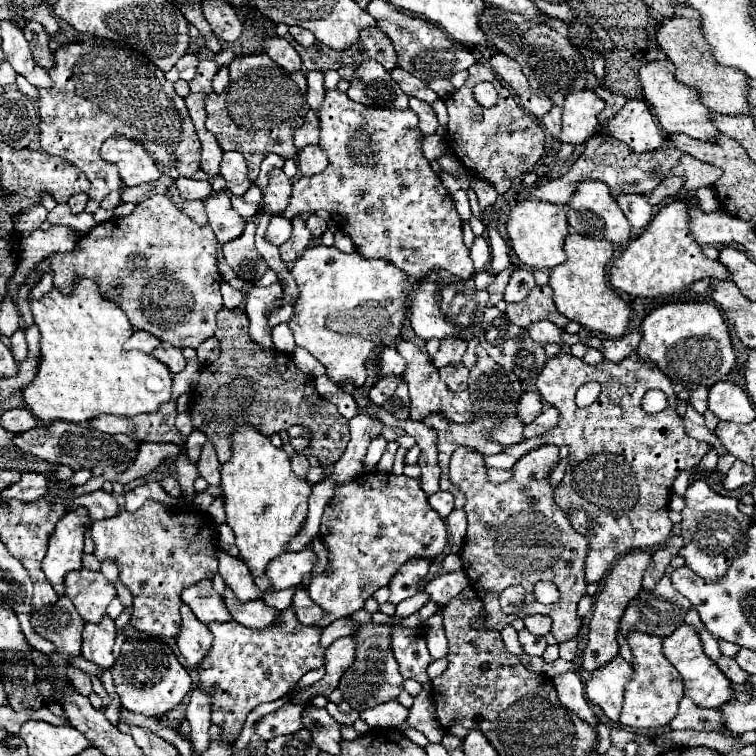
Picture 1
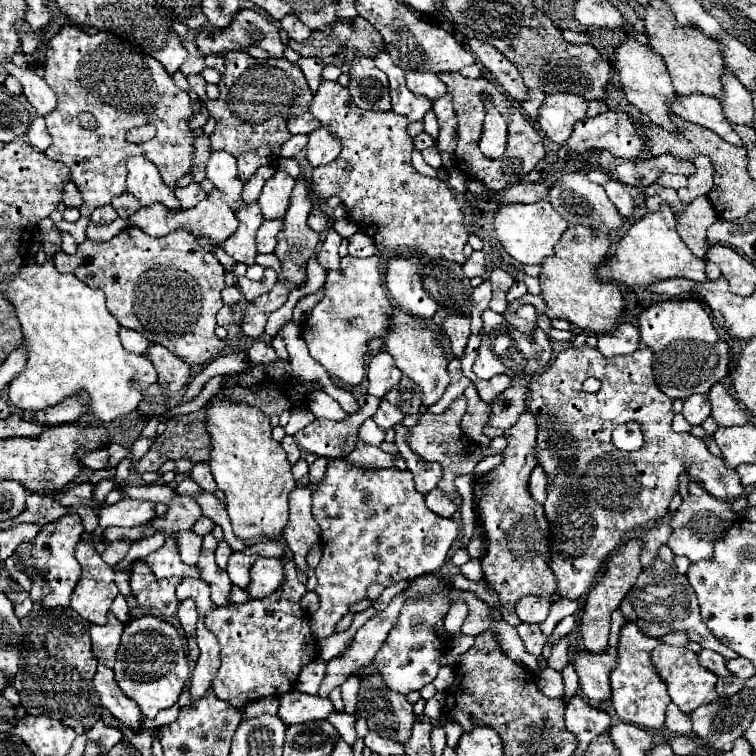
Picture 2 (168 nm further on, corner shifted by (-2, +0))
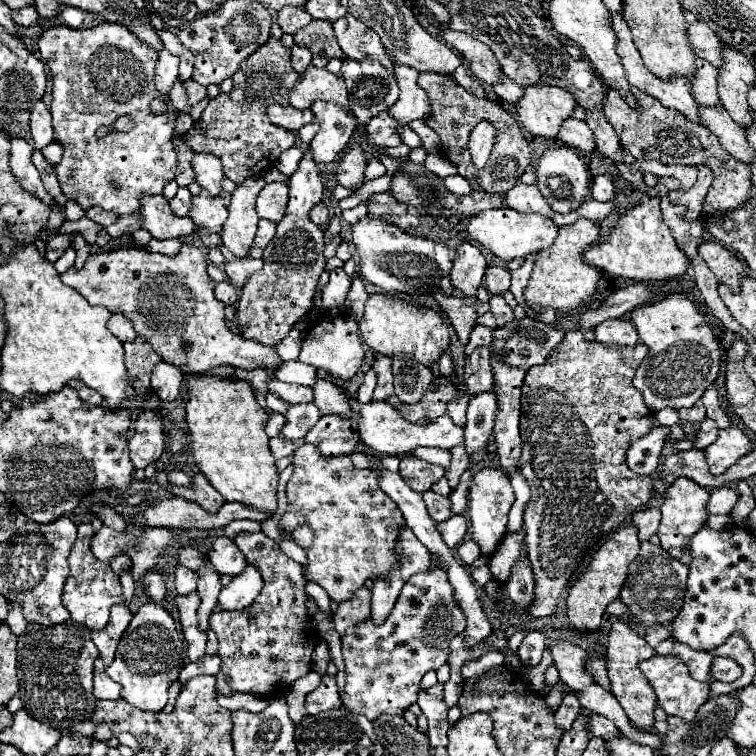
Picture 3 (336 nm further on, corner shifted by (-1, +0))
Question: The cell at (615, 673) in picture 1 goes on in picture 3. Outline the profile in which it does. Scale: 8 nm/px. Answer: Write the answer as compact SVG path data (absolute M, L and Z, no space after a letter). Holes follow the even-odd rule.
M552 641L548 645L548 649L550 649L552 659L554 659L552 663L560 673L560 679L568 687L580 691L580 689L594 683L592 677L584 669L584 665L588 663L588 653L584 649L580 649L578 645L566 643L566 641Z

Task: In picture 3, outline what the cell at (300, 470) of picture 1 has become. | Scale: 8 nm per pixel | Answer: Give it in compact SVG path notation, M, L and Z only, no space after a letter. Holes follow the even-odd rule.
M274 437L274 439L270 439L270 453L272 453L276 459L282 459L282 457L292 455L294 449L296 449L296 443L290 441L290 439L284 439L284 437Z

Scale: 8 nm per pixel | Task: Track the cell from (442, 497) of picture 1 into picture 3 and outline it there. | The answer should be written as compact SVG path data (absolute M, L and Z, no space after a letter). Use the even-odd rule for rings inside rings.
M426 491L426 493L424 493L424 503L426 503L426 507L428 507L430 517L434 517L436 523L446 521L446 519L452 515L448 497L442 497L442 495L434 493L434 491Z

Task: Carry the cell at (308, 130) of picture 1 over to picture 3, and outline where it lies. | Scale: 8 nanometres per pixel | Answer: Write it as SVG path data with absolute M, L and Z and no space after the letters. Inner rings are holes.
M278 103L268 107L268 117L274 125L288 131L298 131L300 127L304 127L314 119L310 109L294 109L292 105L278 105Z

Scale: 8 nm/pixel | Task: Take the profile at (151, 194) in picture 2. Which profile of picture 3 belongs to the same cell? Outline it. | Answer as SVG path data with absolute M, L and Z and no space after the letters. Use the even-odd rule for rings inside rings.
M162 195L142 197L140 213L142 213L142 227L154 239L186 237L194 231L194 223L190 221L190 217L176 217Z

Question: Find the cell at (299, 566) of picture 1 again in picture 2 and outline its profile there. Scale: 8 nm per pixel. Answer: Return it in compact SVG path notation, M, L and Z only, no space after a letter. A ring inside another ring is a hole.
M259 557L251 567L251 599L271 595L283 583L283 563L277 557Z

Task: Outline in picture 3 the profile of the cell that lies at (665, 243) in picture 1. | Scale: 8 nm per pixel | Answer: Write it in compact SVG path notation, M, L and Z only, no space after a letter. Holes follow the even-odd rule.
M650 197L644 203L636 203L628 211L624 211L610 231L610 235L584 251L584 259L588 265L632 281L660 281L684 275L688 269L688 257L676 247L672 231L664 225L660 213L660 199Z

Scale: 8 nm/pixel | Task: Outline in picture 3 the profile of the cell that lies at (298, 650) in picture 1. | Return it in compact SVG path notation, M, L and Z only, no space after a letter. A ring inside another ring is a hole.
M262 531L258 533L238 533L234 537L236 547L244 553L248 565L254 565L264 579L264 587L262 593L254 599L254 605L250 605L248 609L242 611L214 611L210 615L210 629L216 633L218 637L218 655L222 659L220 665L220 673L216 677L218 685L216 685L216 693L220 695L232 695L232 693L250 693L250 695L258 695L258 697L266 697L266 699L274 699L274 697L284 697L286 689L290 689L290 685L304 677L310 671L310 663L312 663L312 653L314 647L318 645L318 635L312 629L312 616L306 607L306 577L302 575L302 565L292 561L290 557L286 557L280 549L280 545L266 537Z

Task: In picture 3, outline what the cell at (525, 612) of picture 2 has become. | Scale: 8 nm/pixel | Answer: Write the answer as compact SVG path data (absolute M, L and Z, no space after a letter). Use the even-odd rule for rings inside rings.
M522 557L518 565L514 565L514 573L510 573L510 581L506 581L506 591L510 599L520 607L528 607L534 601L534 577L526 557Z

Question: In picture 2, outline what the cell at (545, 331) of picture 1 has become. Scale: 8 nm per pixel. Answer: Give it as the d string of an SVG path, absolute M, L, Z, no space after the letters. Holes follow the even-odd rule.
M521 305L515 313L505 313L507 321L523 333L533 333L537 327L537 311L533 305Z

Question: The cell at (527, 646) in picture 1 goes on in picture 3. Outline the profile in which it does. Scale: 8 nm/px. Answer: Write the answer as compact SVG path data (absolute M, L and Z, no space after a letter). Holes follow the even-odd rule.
M530 631L524 637L524 641L520 643L520 647L518 647L518 655L520 655L522 665L526 665L526 667L538 665L540 659L542 659L542 651L544 649L546 649L546 637L544 637L544 633Z

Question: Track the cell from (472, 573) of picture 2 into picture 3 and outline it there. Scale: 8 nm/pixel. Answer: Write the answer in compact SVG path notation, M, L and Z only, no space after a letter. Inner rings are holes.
M480 557L470 565L470 577L478 587L484 587L492 577L490 577L490 569L488 569L488 557Z

